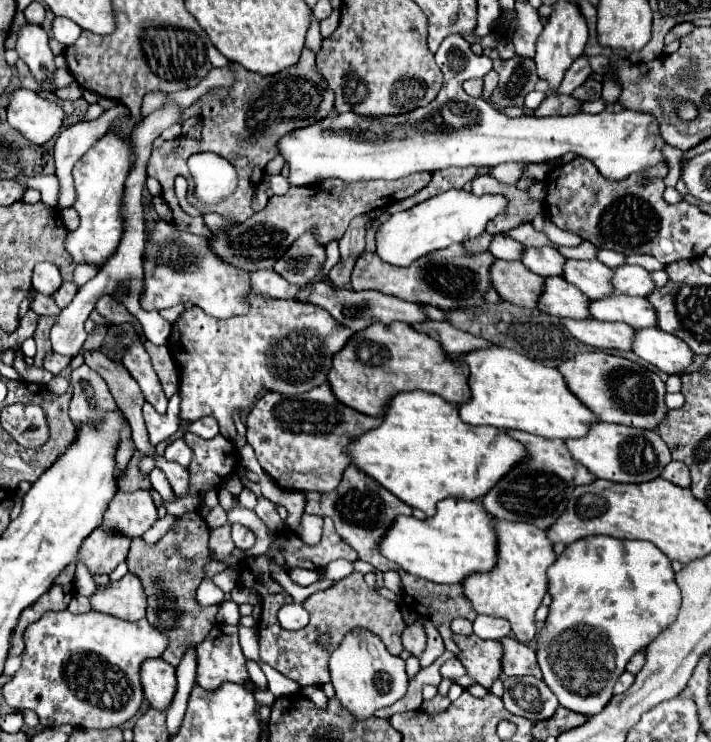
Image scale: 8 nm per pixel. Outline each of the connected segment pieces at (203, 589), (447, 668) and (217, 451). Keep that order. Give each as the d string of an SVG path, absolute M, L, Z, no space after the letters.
M205 578L201 582L195 598L197 598L199 606L211 606L211 604L219 604L223 600L223 592L209 578Z
M453 657L441 666L440 674L443 678L456 679L466 675L467 672L461 662L456 657Z
M183 432L183 440L185 444L193 450L193 462L189 464L189 490L187 490L187 496L185 498L175 498L171 504L169 502L163 502L167 514L171 516L181 516L185 512L193 512L197 510L197 502L203 500L203 494L209 490L209 488L219 488L219 482L223 482L225 478L229 478L237 466L237 450L235 450L235 444L227 438L223 438L221 434L217 434L215 438L211 440L203 440L191 432Z

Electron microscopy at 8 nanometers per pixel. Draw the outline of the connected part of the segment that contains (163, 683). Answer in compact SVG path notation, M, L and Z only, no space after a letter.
M151 658L141 666L141 684L149 704L155 710L167 710L177 690L175 668L163 662L163 658Z

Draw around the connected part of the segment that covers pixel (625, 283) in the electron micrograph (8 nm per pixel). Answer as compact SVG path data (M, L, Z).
M623 264L623 266L613 268L613 272L615 272L613 284L617 286L617 290L621 294L647 298L649 294L653 294L657 290L657 284L653 282L651 274L645 268L641 268L641 266Z

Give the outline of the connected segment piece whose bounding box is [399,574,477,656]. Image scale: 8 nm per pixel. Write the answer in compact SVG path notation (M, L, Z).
M399 574L399 576L401 576L401 580L403 580L403 592L405 592L405 596L409 598L413 610L415 610L417 614L429 618L429 620L435 624L435 628L439 630L439 634L441 634L441 638L443 638L443 642L445 642L445 650L449 650L449 652L453 652L453 654L457 656L457 644L451 640L453 632L451 632L449 624L451 624L451 620L457 618L457 616L463 616L463 618L467 618L467 620L473 620L473 618L477 616L477 612L473 610L473 606L469 604L469 600L467 600L465 594L463 594L463 586L461 586L461 584L449 584L449 586L445 586L445 584L435 584L435 582L429 582L429 580L413 578L411 574Z

